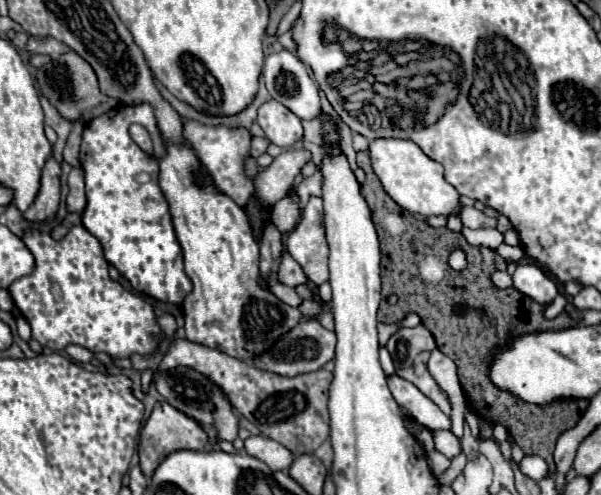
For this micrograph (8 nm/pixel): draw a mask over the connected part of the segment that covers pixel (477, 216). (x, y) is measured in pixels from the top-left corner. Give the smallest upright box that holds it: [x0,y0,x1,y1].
[461,208,497,228]

